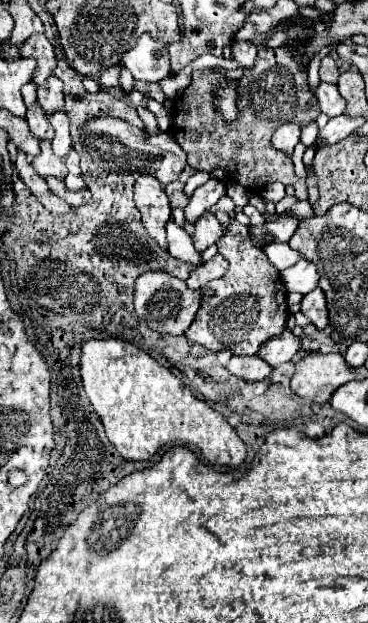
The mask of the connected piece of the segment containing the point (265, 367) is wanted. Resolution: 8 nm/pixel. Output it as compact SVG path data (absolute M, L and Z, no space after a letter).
M233 356L229 362L227 362L227 370L231 374L235 374L237 378L243 378L247 382L255 382L255 380L265 380L269 378L271 374L271 366L261 360L259 356L249 356L249 358L239 358L239 356Z

